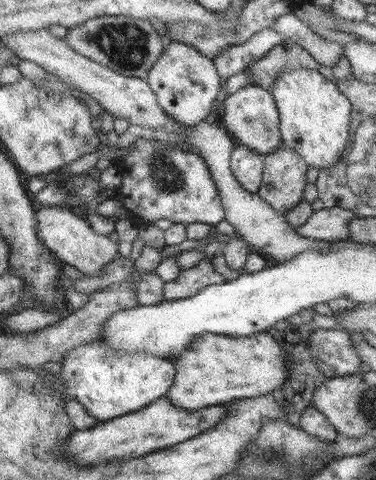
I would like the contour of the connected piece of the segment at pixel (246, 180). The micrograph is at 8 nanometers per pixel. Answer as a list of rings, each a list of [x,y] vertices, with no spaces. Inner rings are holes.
[[[238,145],[233,151],[231,168],[239,182],[252,193],[258,194],[263,185],[265,158],[245,145]]]

